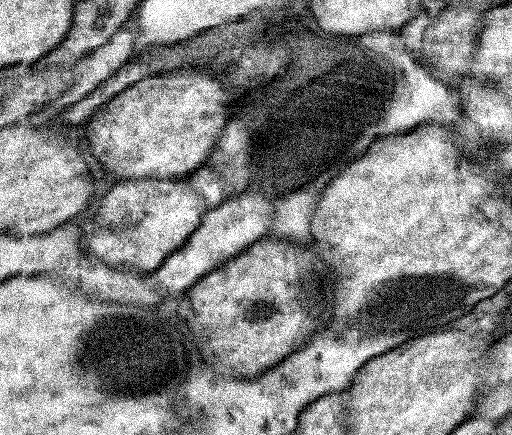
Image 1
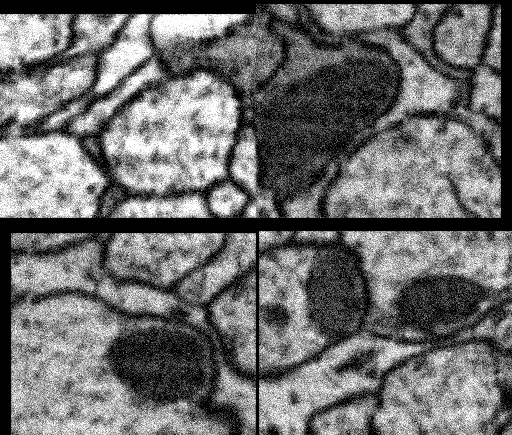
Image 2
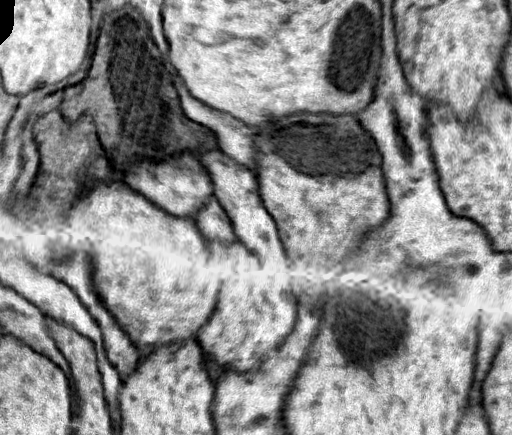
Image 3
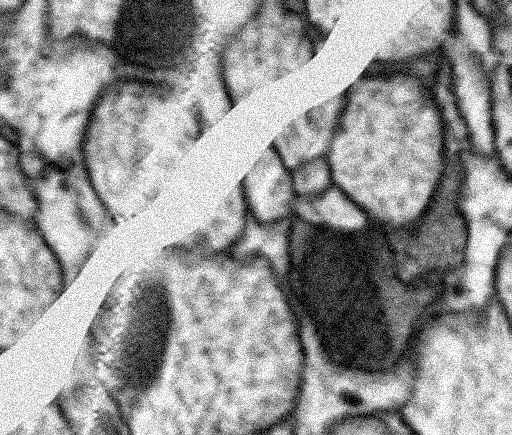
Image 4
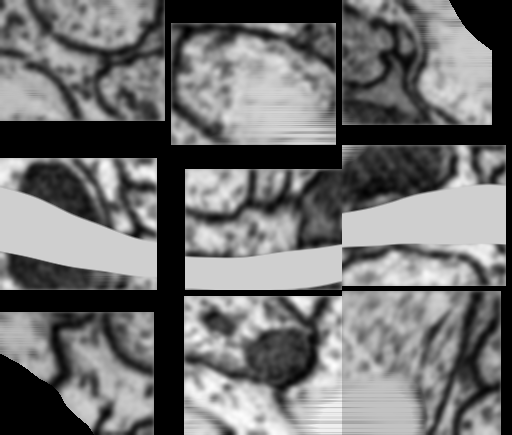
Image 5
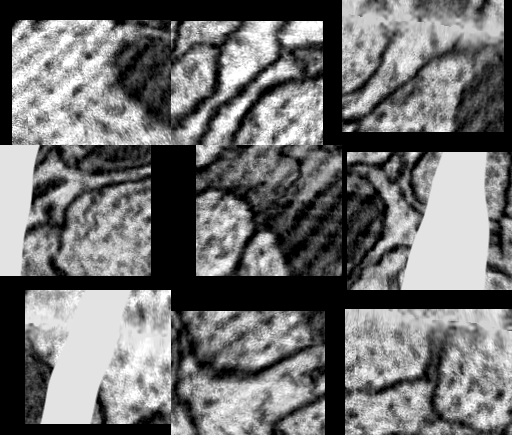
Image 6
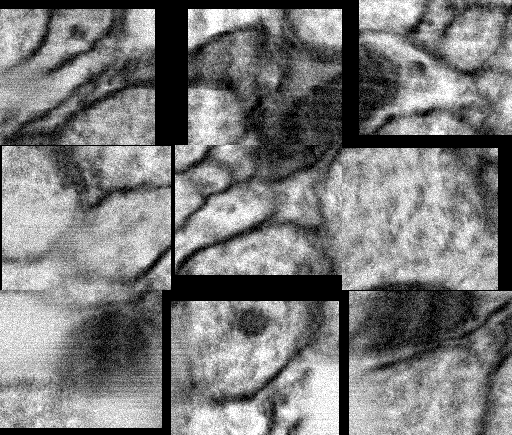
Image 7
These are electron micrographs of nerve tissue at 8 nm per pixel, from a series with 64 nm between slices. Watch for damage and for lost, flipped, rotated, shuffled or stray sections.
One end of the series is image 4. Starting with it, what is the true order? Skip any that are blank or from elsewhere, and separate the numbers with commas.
4, 7, 1, 5, 2, 6, 3

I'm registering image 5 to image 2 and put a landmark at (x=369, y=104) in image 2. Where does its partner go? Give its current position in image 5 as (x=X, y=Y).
(x=420, y=180)

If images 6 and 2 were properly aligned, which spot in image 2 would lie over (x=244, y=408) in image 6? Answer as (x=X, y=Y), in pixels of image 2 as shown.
(x=288, y=400)

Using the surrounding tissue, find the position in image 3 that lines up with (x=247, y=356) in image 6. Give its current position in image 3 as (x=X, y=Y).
(x=373, y=223)

